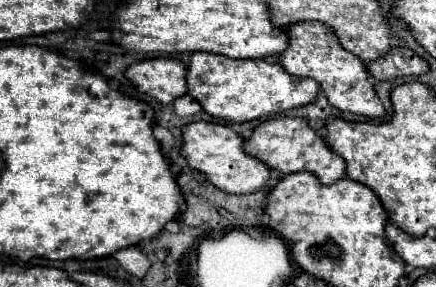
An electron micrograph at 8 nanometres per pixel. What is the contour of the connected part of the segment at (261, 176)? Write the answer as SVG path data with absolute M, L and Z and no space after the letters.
M199 120L183 126L181 154L187 158L191 168L203 172L209 182L229 194L253 194L263 188L271 176L271 168L267 164L261 164L259 158L245 152L245 138L223 124Z

